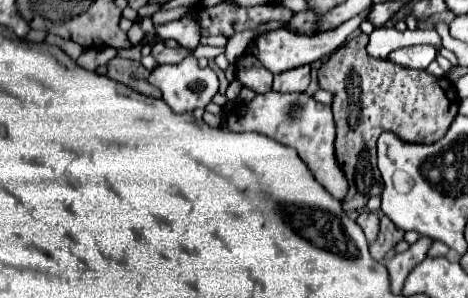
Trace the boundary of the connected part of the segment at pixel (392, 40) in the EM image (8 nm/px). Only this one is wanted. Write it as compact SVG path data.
M381 27L369 35L367 53L375 59L387 59L387 55L395 49L411 47L411 45L430 44L439 46L441 38L435 30L417 29L417 31L397 31L395 27Z

